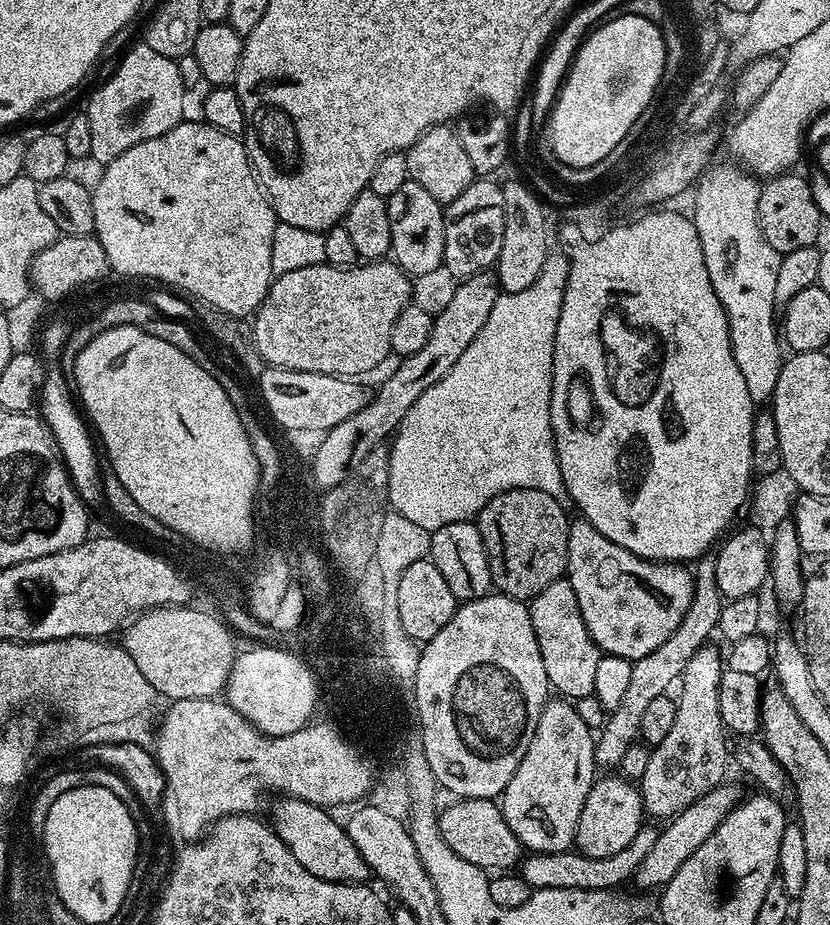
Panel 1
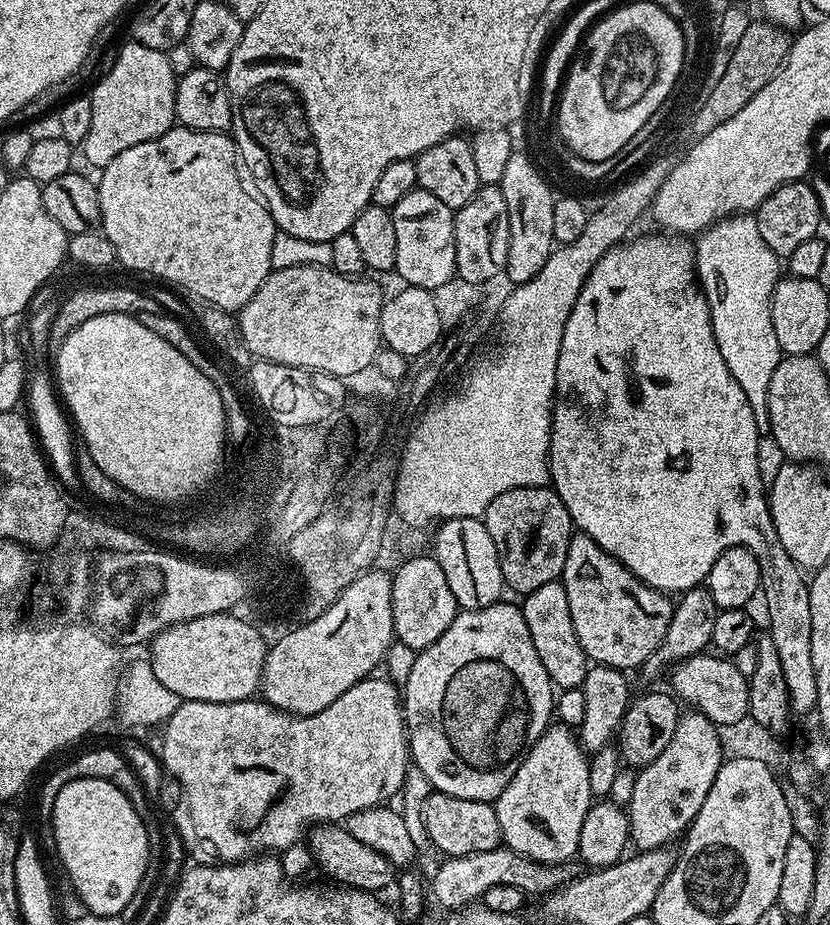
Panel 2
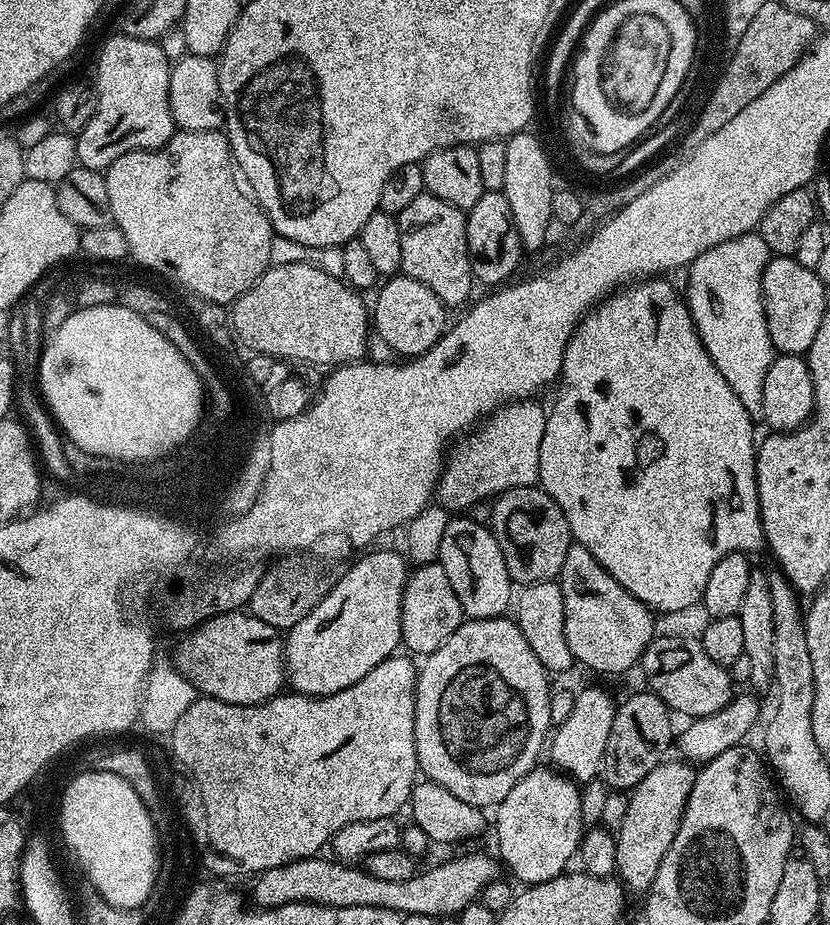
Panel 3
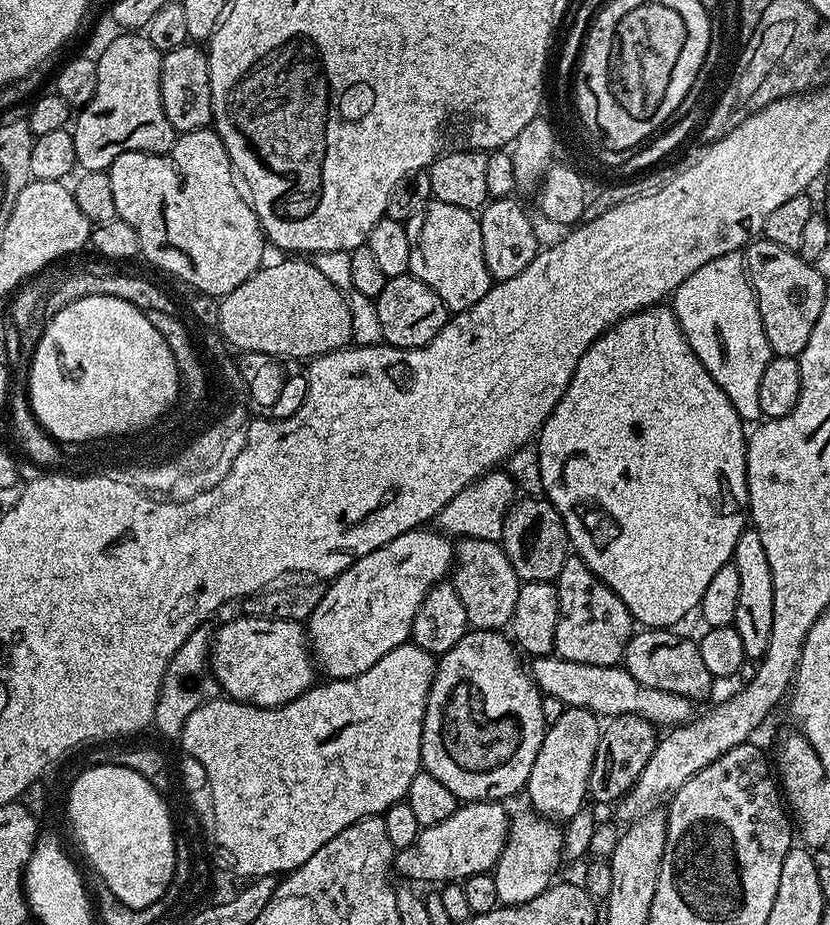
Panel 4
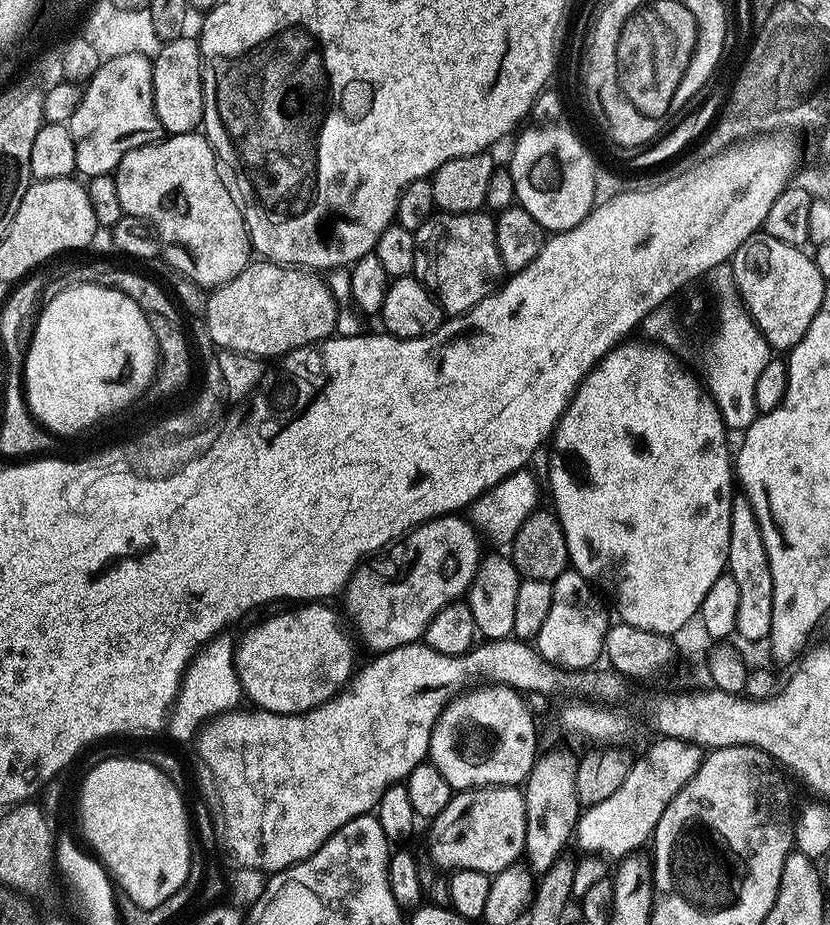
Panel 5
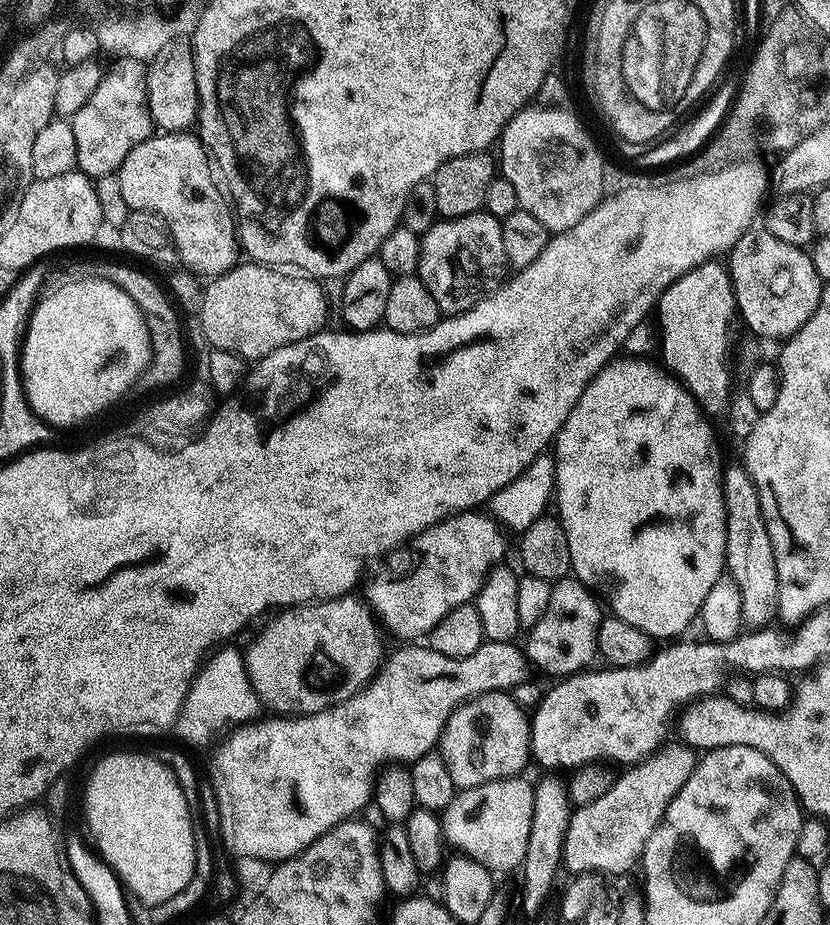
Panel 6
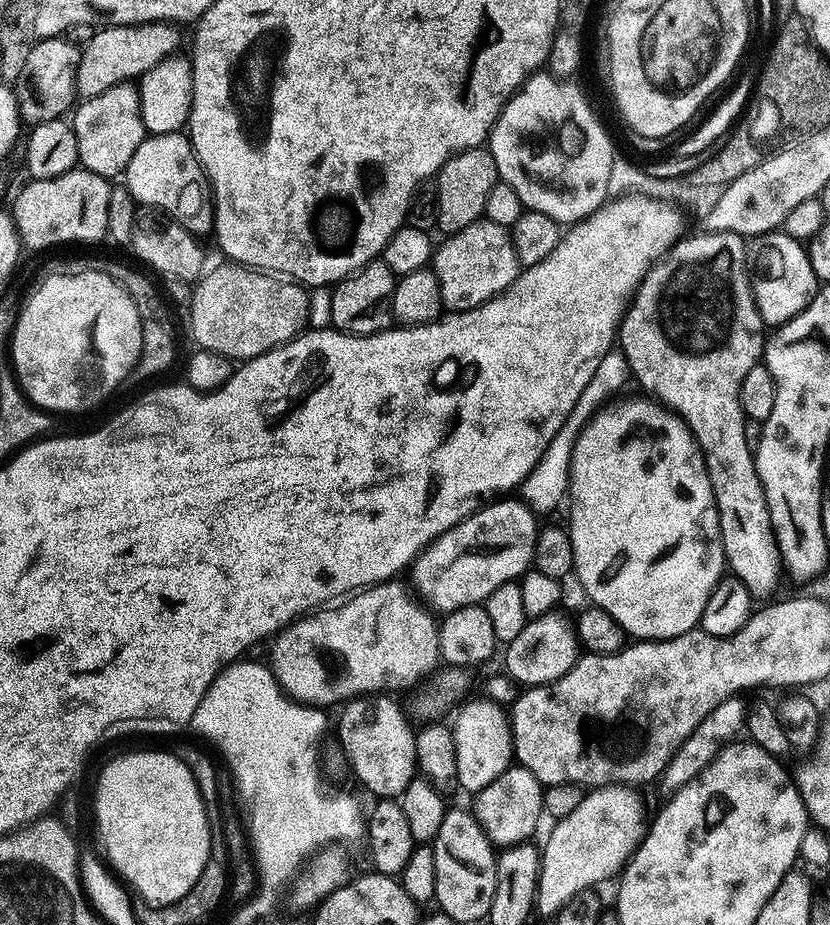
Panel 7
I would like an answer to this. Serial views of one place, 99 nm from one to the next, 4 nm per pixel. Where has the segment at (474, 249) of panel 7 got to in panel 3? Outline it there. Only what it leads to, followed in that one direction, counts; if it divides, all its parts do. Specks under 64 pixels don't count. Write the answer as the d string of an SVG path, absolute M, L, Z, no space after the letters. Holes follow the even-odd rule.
M424 191L398 217L398 230L402 230L402 262L400 272L405 276L430 286L434 294L446 306L469 303L474 277L472 263L468 257L466 242L466 216L463 211L442 198Z

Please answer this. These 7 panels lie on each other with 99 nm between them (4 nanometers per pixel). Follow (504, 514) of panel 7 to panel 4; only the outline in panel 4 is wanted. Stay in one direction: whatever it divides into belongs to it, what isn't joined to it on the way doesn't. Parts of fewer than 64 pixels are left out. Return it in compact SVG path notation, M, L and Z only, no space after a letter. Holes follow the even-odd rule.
M427 527L413 528L412 531L386 542L378 550L358 558L345 572L331 581L328 589L324 588L314 611L306 621L308 643L315 667L325 672L328 680L345 680L354 678L378 658L386 658L390 650L409 643L414 618L418 614L418 606L435 584L441 583L444 576L454 568L454 544L451 539L439 530L427 532Z

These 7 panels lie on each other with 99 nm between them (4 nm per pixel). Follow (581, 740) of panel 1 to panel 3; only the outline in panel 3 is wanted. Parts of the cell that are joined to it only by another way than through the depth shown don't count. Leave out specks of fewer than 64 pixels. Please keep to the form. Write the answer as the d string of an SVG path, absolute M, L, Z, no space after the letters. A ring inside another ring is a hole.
M537 766L525 774L494 808L499 859L524 886L563 876L571 865L568 863L573 863L579 853L580 839L586 831L577 781L555 767L547 767Z

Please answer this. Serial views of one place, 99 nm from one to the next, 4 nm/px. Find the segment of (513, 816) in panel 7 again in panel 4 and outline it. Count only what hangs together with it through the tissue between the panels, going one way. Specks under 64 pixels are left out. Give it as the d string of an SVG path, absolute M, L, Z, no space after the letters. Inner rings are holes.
M473 800L453 807L446 818L442 818L436 824L421 827L417 837L414 838L414 842L395 853L395 871L400 871L408 879L405 881L425 880L426 883L436 884L436 886L463 882L483 872L491 873L508 841L510 812L507 812L504 807L503 803L495 800Z

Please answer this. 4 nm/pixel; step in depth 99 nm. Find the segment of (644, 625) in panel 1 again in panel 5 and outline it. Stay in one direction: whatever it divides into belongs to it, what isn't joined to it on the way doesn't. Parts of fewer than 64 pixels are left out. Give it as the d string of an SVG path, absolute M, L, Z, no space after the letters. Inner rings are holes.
M566 570L551 581L552 601L546 613L546 623L538 630L534 647L546 662L560 668L588 670L605 655L604 643L608 637L610 619L602 601L596 597L597 589L575 570Z

